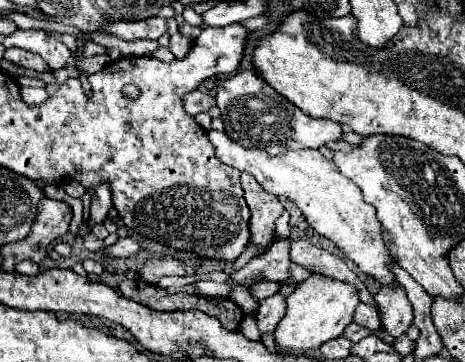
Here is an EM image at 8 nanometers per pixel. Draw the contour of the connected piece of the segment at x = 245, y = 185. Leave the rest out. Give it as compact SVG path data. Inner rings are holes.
M242 173L242 189L250 209L248 227L252 231L252 237L248 241L248 247L254 245L260 249L260 253L264 253L272 245L274 223L284 213L284 207L278 197L264 191L264 187L250 173Z

